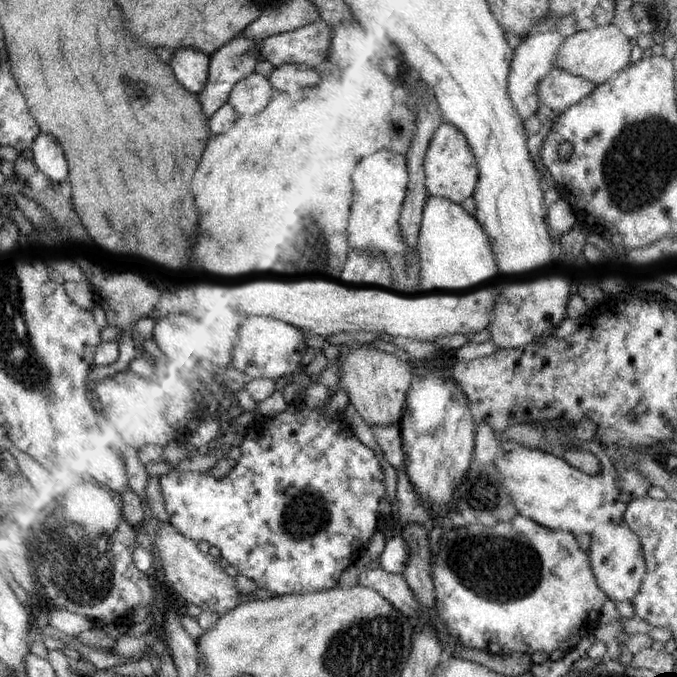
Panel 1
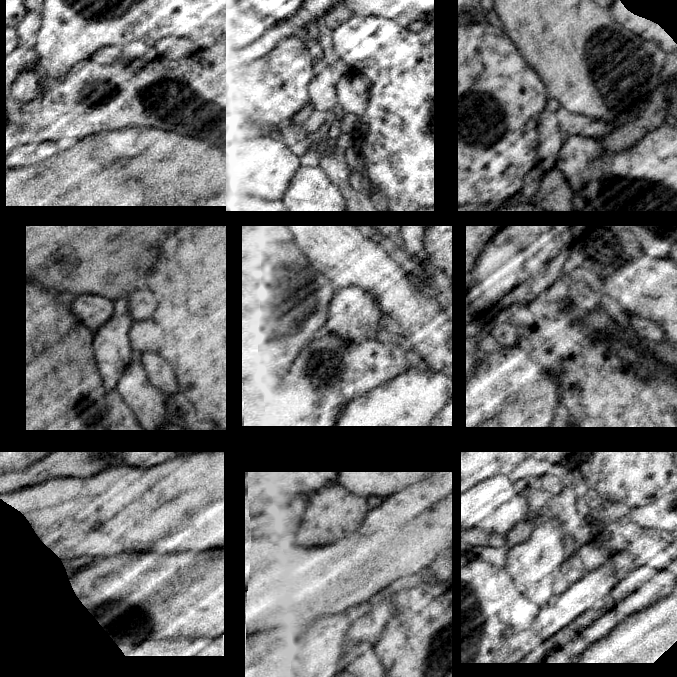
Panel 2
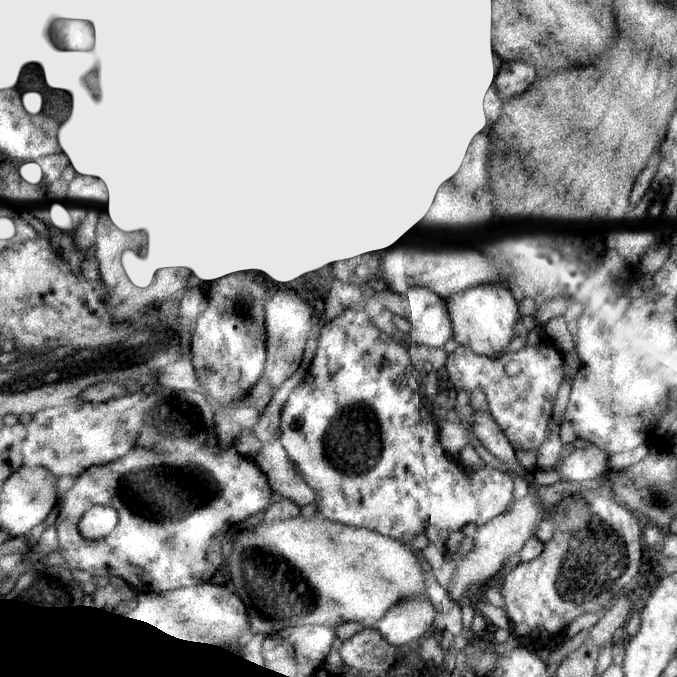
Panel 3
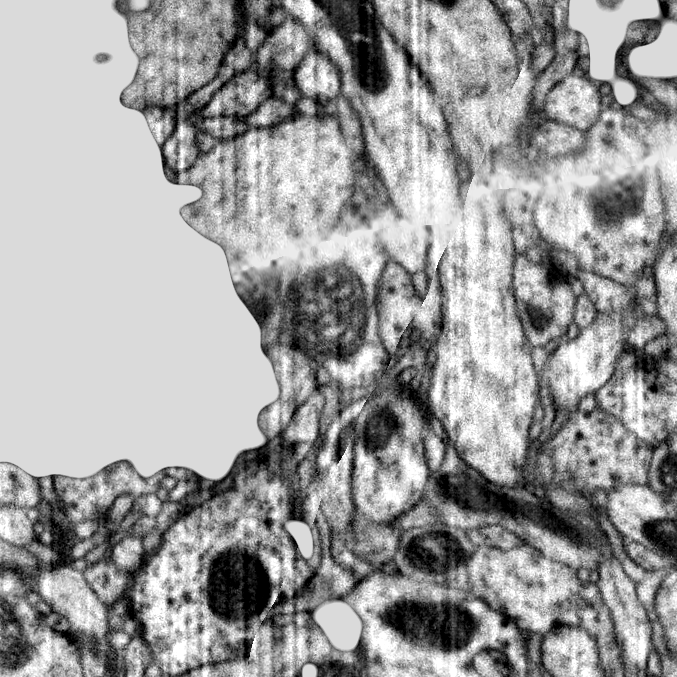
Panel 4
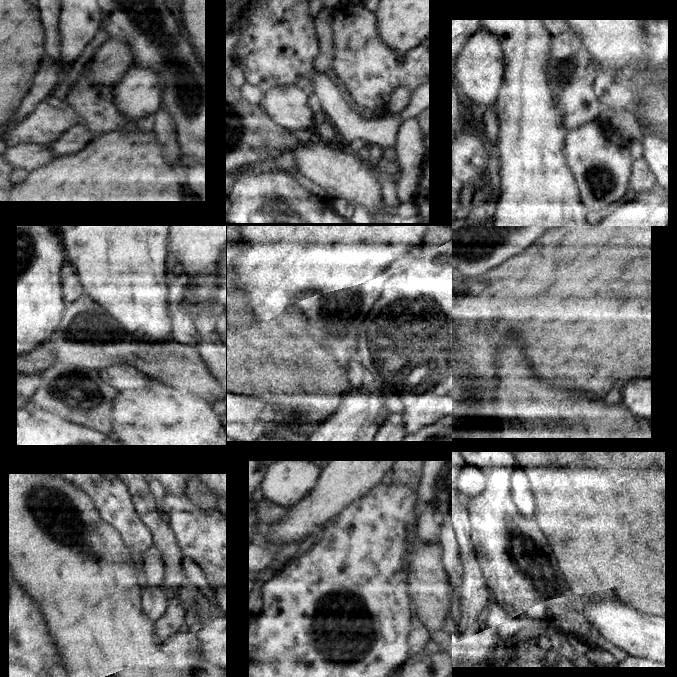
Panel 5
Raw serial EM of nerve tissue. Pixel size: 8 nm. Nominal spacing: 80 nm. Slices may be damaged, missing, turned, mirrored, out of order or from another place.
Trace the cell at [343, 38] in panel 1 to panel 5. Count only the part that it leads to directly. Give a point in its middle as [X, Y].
[139, 95]

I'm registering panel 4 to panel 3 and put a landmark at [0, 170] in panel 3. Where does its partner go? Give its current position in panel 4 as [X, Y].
[643, 299]

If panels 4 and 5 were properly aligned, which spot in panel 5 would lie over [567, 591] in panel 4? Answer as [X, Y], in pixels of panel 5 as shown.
[202, 429]

